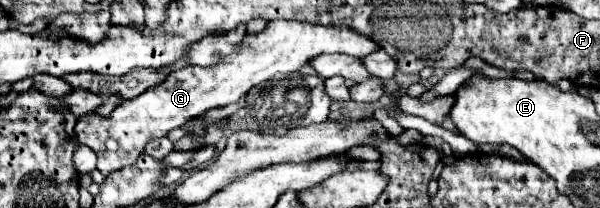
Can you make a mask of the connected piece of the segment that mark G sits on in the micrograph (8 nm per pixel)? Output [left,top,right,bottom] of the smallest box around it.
[74,21,378,175]

